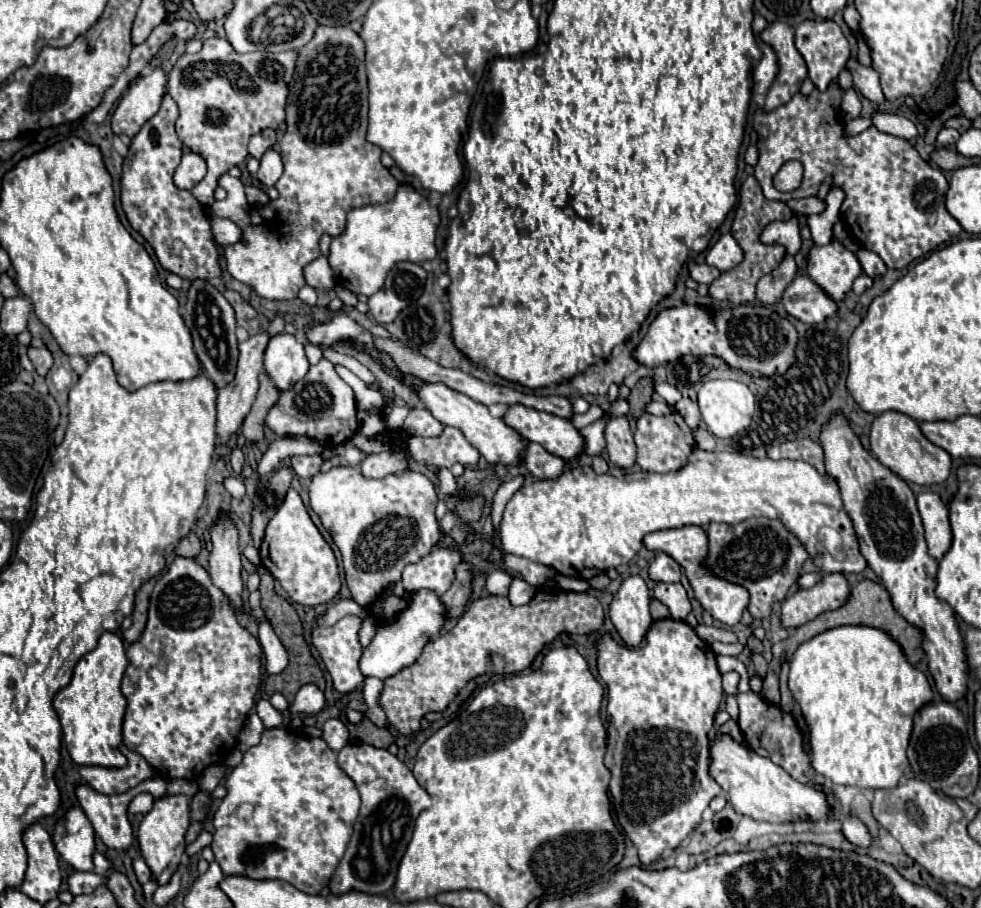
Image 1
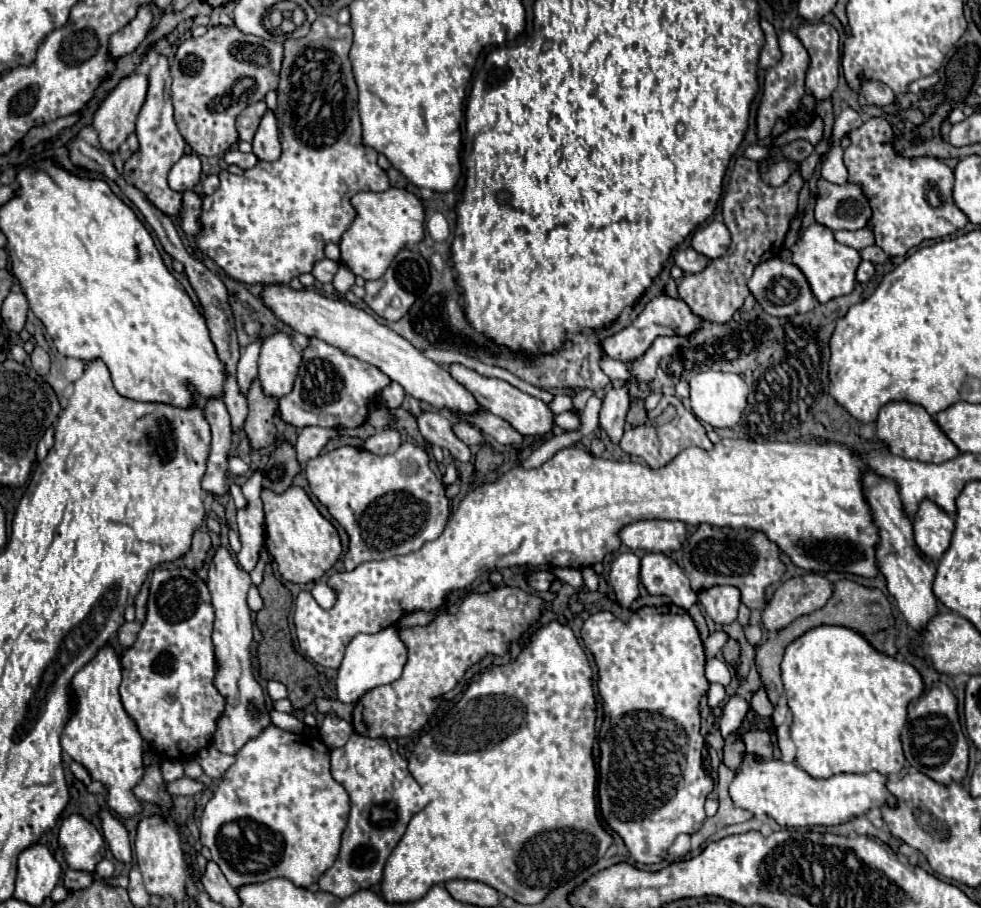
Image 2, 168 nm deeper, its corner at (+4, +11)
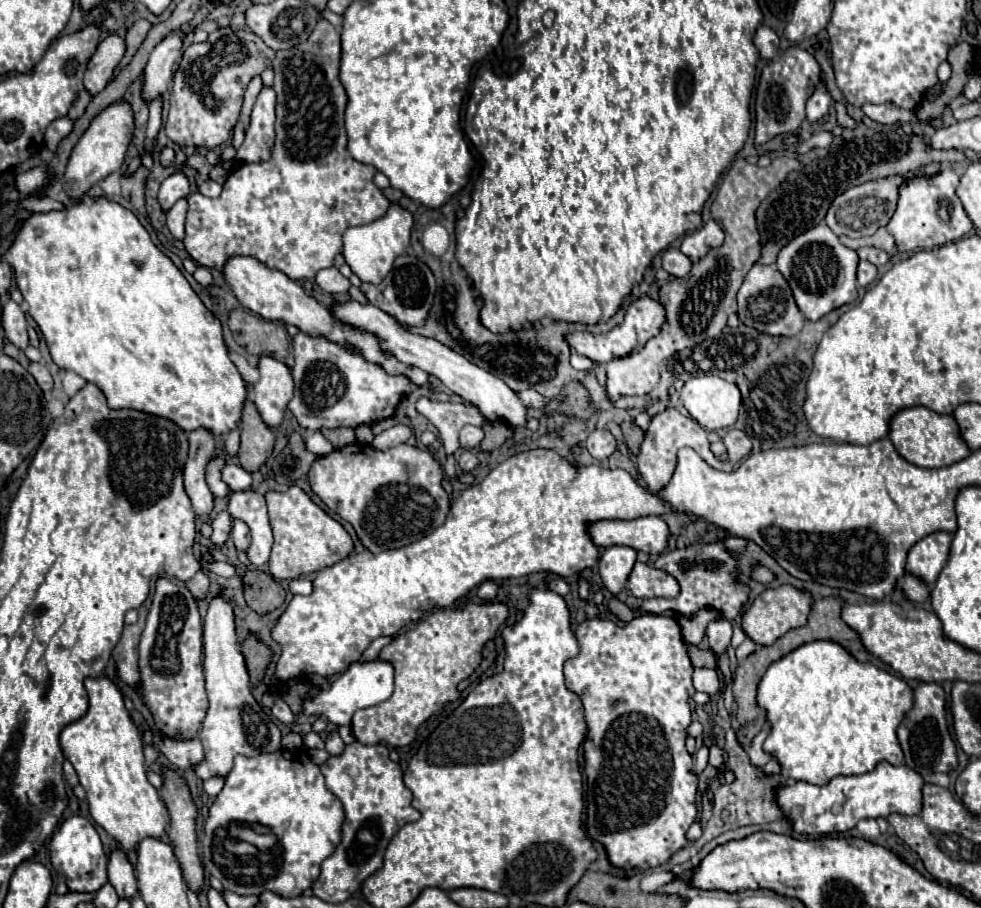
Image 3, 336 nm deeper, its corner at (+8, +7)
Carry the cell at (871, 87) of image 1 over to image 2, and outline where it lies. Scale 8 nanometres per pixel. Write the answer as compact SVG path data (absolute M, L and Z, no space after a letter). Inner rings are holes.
M865 81L861 87L863 97L867 99L867 103L877 105L877 107L885 107L895 103L895 93L891 91L891 87L879 83L879 81Z

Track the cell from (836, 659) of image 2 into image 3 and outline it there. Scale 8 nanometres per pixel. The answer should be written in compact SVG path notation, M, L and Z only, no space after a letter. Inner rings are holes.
M825 639L811 641L811 643L805 643L805 645L797 647L797 649L793 649L791 653L787 653L785 657L781 657L779 661L775 661L767 669L767 673L763 675L763 679L759 683L757 701L759 701L759 707L763 707L767 711L767 721L771 725L771 733L765 739L763 749L767 753L771 753L781 763L783 775L787 775L787 777L791 777L795 781L807 781L811 785L825 785L829 779L833 779L837 775L863 775L863 773L869 773L881 761L887 761L887 763L891 763L895 767L903 765L903 753L901 753L901 747L899 747L899 741L897 741L897 725L901 723L901 719L905 717L905 713L913 705L913 691L911 691L911 687L905 683L905 679L899 679L897 675L891 675L889 671L879 669L873 663L861 663L861 661L857 661L847 649L843 649L835 641L825 641Z

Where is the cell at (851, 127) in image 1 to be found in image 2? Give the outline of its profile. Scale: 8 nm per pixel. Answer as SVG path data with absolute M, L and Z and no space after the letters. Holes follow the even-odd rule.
M825 179L817 183L815 219L817 223L841 231L841 229L863 229L871 219L871 205L861 185L843 183L835 185Z

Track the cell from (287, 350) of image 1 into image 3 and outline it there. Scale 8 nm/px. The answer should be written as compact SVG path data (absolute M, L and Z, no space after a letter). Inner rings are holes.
M263 355L259 359L259 381L255 383L251 397L263 421L271 427L279 427L287 403L293 397L291 369L283 361Z

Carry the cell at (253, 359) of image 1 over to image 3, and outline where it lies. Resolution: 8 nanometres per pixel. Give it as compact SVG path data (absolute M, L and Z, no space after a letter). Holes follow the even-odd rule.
M195 429L189 435L189 457L185 463L185 491L191 499L193 511L197 515L211 513L215 497L205 481L207 465L211 459L215 459L215 435L207 429Z

